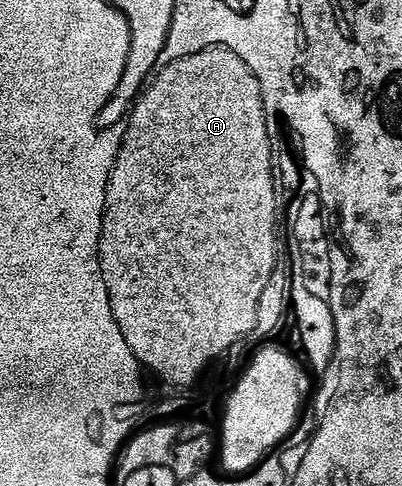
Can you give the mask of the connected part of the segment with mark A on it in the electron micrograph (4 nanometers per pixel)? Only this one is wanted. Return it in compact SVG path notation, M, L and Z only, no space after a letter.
M219 47L203 49L189 57L165 64L151 78L147 88L135 98L131 109L128 134L123 134L116 169L108 184L104 204L104 230L100 236L102 288L110 295L108 306L112 309L118 327L123 327L127 333L127 340L131 342L136 356L147 361L157 375L174 381L188 381L195 377L203 357L215 355L232 340L230 329L238 331L261 320L260 300L276 269L276 181L272 178L274 154L268 134L270 114L264 110L260 84L250 67L246 67L244 60L234 51Z

